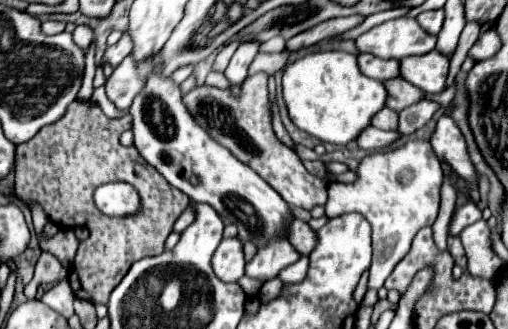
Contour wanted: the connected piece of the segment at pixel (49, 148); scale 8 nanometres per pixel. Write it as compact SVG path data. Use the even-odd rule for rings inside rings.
M76 99L58 123L42 127L34 139L16 147L16 197L28 209L32 207L30 203L36 201L52 223L70 229L84 227L90 231L90 237L78 247L74 269L68 273L76 297L90 303L108 303L110 291L122 281L122 275L126 275L134 261L148 255L160 255L174 221L190 203L190 197L182 195L176 187L170 187L170 183L138 155L134 145L124 147L120 143L120 135L130 123L130 115L108 119L96 103ZM110 181L128 181L138 189L142 197L142 211L138 215L114 219L102 215L94 207L94 189Z

